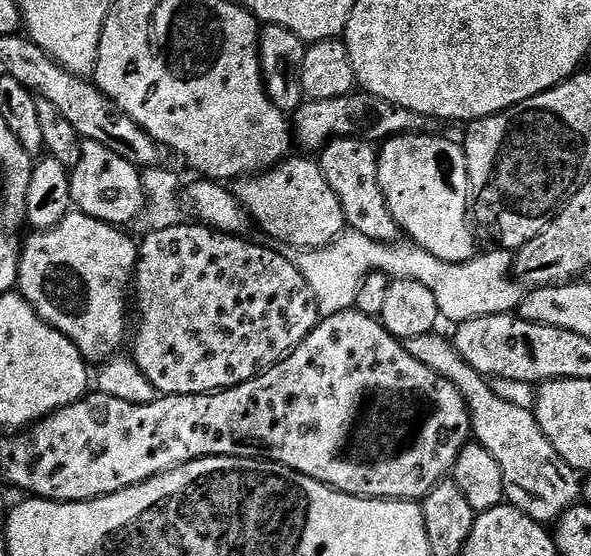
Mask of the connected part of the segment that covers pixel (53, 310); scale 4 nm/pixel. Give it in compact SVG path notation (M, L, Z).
M71 212L55 228L30 233L30 238L26 237L21 247L21 263L17 273L21 297L37 309L37 314L46 324L66 334L82 356L93 364L101 364L114 357L124 342L126 345L127 331L131 326L130 315L128 318L125 313L131 310L131 287L133 271L137 268L138 243L132 242L125 232L124 229L110 226L108 222Z

